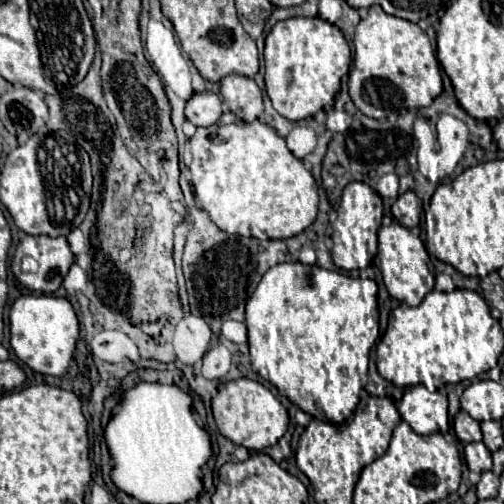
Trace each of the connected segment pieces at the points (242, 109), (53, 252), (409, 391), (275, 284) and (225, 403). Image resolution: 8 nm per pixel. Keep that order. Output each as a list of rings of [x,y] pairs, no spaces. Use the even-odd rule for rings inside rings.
[[[235,73],[223,77],[219,95],[227,109],[245,121],[255,121],[263,115],[261,89],[253,81],[253,77],[243,77]]]
[[[27,235],[17,245],[17,251],[15,251],[13,261],[11,261],[11,271],[23,287],[49,295],[49,293],[55,293],[59,289],[59,285],[65,279],[73,261],[75,261],[75,255],[71,253],[65,237],[47,237],[47,235],[31,237],[31,235]]]
[[[423,385],[405,389],[399,413],[419,435],[431,435],[433,431],[447,433],[449,429],[448,398],[439,391],[427,391]]]
[[[279,263],[259,281],[245,307],[245,325],[251,367],[257,375],[277,387],[299,409],[327,423],[349,421],[359,403],[359,393],[368,380],[371,347],[379,337],[377,283],[355,279],[319,265]]]
[[[233,379],[225,383],[219,393],[211,401],[213,417],[221,435],[231,439],[235,445],[243,445],[253,451],[261,451],[265,447],[275,445],[285,433],[289,425],[287,409],[279,403],[279,399],[259,381],[253,379]]]

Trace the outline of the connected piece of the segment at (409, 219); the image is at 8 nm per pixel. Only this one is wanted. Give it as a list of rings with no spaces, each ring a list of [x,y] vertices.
[[[407,191],[407,193],[403,193],[403,195],[393,203],[391,213],[393,213],[393,217],[395,217],[401,225],[413,229],[413,227],[417,227],[419,221],[421,221],[421,201],[417,199],[417,195],[415,195],[413,191]]]

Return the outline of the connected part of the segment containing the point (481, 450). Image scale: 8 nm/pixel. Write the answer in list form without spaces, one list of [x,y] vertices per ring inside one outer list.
[[[465,443],[465,463],[471,471],[483,473],[491,469],[491,451],[483,443]]]

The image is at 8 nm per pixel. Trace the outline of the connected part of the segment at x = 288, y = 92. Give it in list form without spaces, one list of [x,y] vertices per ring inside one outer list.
[[[291,17],[277,21],[265,37],[265,85],[267,95],[279,115],[301,121],[319,109],[329,109],[341,87],[341,77],[349,73],[351,49],[343,31],[319,17]]]

